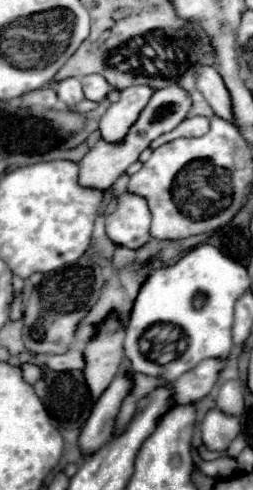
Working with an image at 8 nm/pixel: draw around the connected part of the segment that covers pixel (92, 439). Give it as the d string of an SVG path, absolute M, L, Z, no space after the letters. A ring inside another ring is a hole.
M125 361L123 367L119 367L119 375L113 379L111 387L107 387L107 391L99 397L99 403L95 403L89 419L85 421L79 435L79 449L83 455L97 453L111 439L113 421L119 411L119 405L131 389L131 381L125 377L127 369L129 363Z

